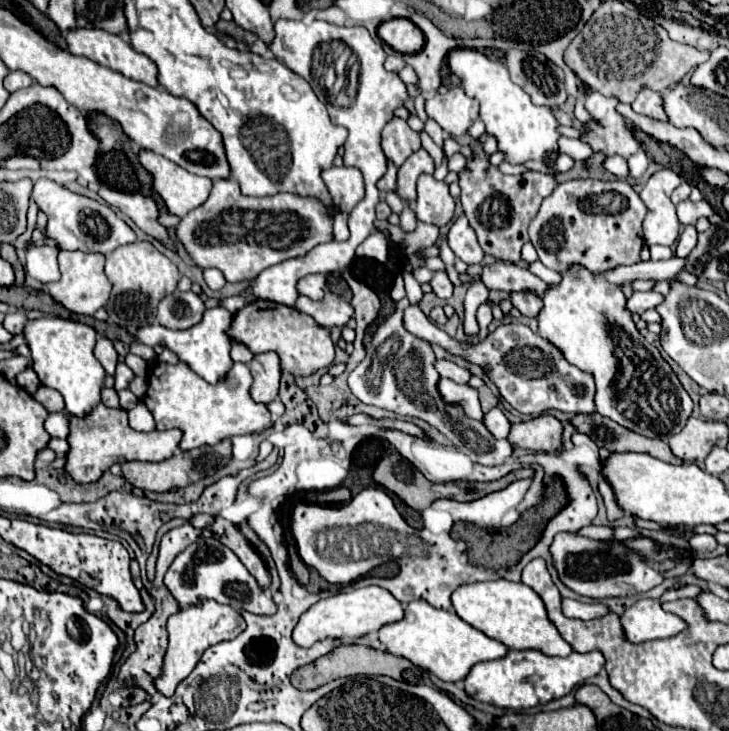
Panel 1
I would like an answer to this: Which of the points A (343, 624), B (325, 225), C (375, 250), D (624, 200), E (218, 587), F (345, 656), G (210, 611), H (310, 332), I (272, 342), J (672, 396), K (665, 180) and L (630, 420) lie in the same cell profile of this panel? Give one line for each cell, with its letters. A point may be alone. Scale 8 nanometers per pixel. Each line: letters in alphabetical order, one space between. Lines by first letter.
A
B
C
D
E
F
G
H I
J L
K

